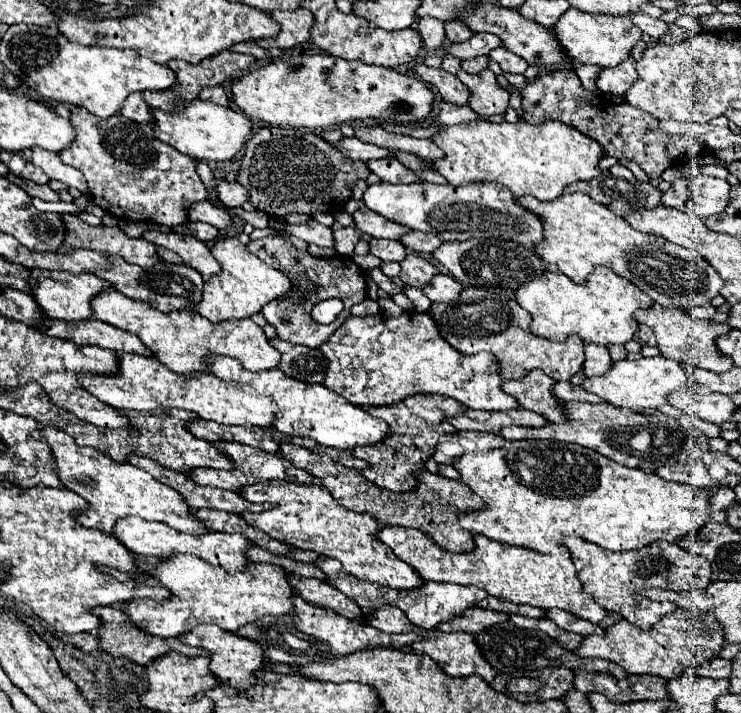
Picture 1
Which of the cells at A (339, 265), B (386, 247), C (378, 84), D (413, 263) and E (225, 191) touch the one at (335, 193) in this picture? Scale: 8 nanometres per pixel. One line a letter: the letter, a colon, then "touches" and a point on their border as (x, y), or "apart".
A: apart
B: apart
C: touches (290, 126)
D: apart
E: touches (245, 188)

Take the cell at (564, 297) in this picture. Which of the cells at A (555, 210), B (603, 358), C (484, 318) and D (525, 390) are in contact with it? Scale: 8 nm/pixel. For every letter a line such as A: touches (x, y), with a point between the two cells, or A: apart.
A: touches (612, 271)
B: touches (596, 343)
C: touches (539, 335)
D: apart

